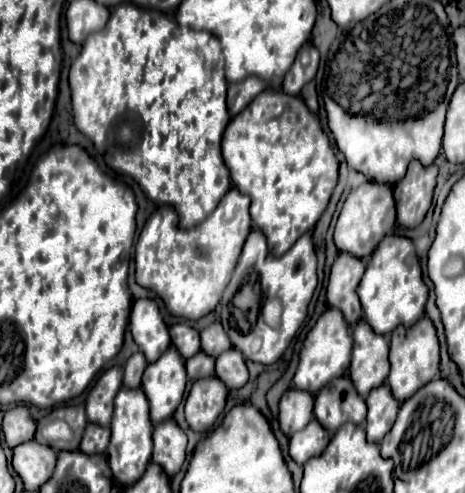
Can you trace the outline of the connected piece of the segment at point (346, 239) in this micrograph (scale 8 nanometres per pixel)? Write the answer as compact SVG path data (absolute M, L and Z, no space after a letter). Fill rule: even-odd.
M368 180L364 184L360 184L358 188L354 188L336 222L336 230L334 230L334 244L338 246L338 250L342 252L350 252L358 258L366 258L374 252L376 244L384 238L384 234L394 226L396 222L396 210L394 210L394 198L392 198L392 188L388 184L380 184L374 180Z

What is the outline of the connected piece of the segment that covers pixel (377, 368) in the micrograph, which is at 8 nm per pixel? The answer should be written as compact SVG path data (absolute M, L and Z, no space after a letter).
M360 320L352 332L352 364L350 378L360 396L368 396L376 384L384 384L388 376L388 336L376 336L366 320Z

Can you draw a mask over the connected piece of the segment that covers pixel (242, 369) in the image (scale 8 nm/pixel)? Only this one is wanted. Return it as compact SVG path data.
M230 348L230 350L222 352L216 358L216 376L230 390L244 386L248 382L248 368L246 368L244 356L236 348Z

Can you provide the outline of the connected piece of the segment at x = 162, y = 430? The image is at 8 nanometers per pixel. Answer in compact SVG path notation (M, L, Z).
M168 418L156 424L152 462L160 464L168 476L174 476L184 464L184 456L186 456L186 434L176 424L176 420Z

